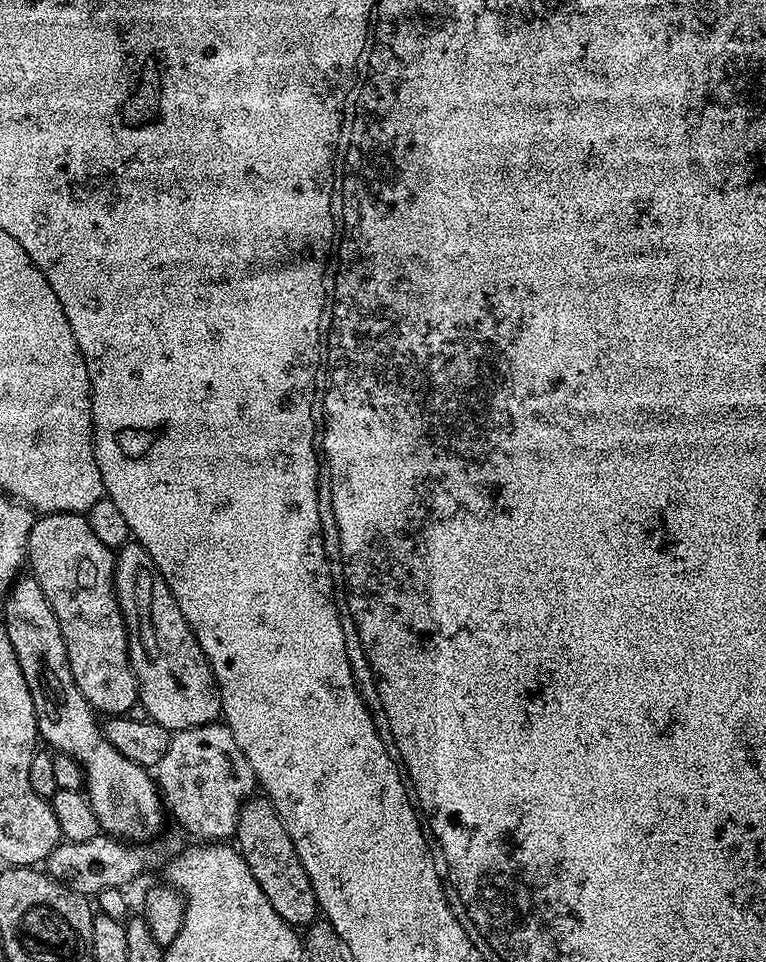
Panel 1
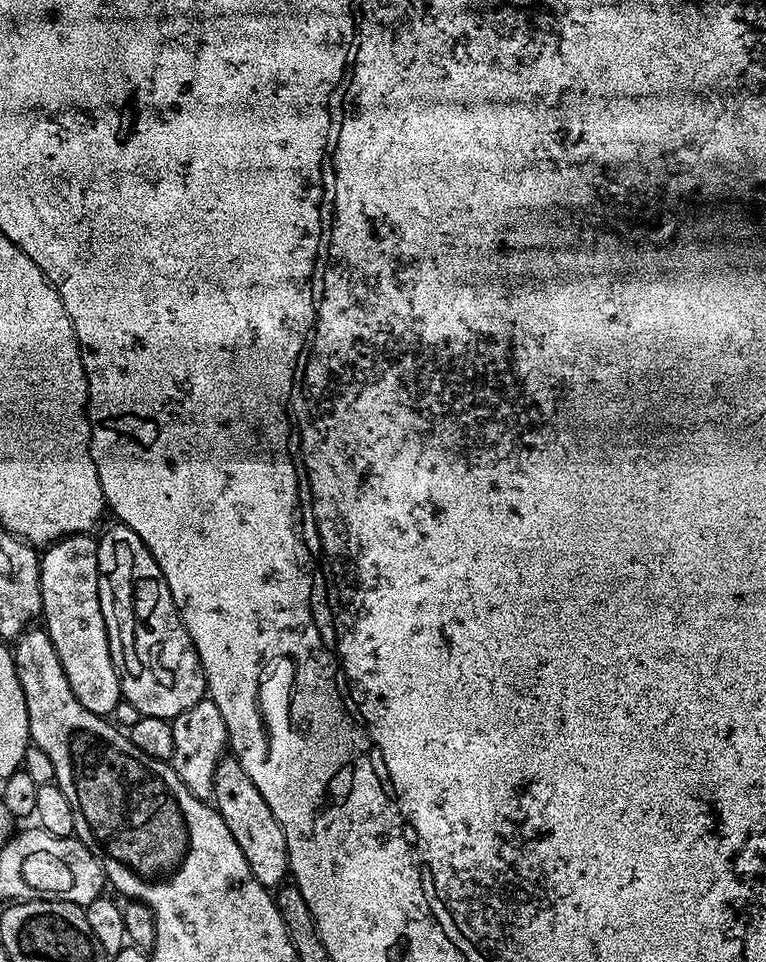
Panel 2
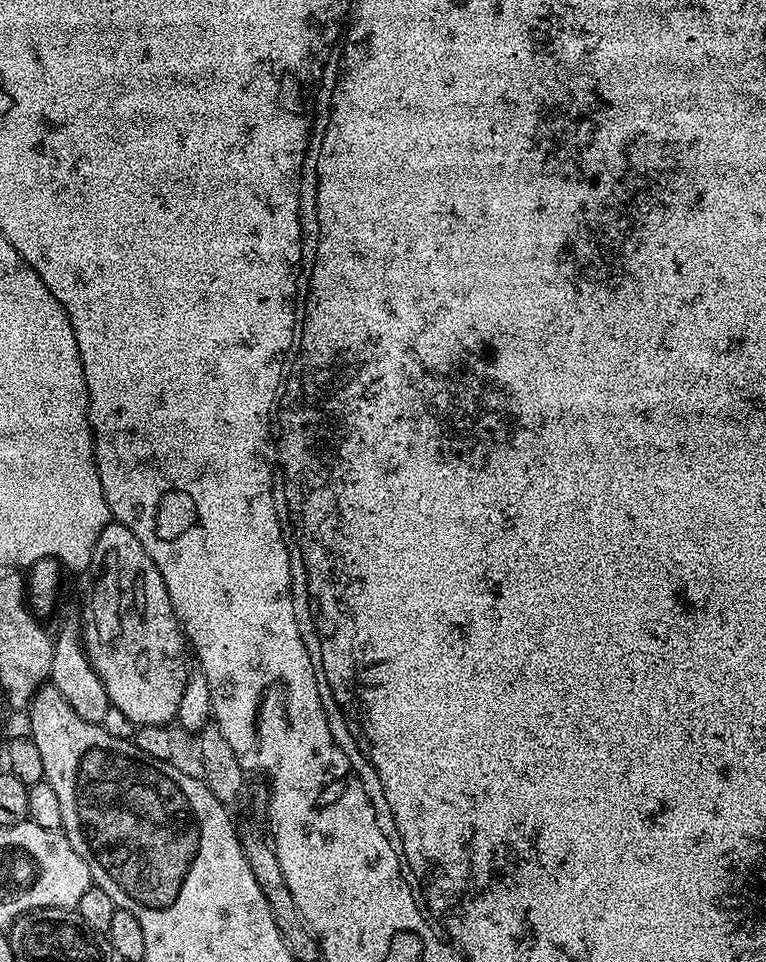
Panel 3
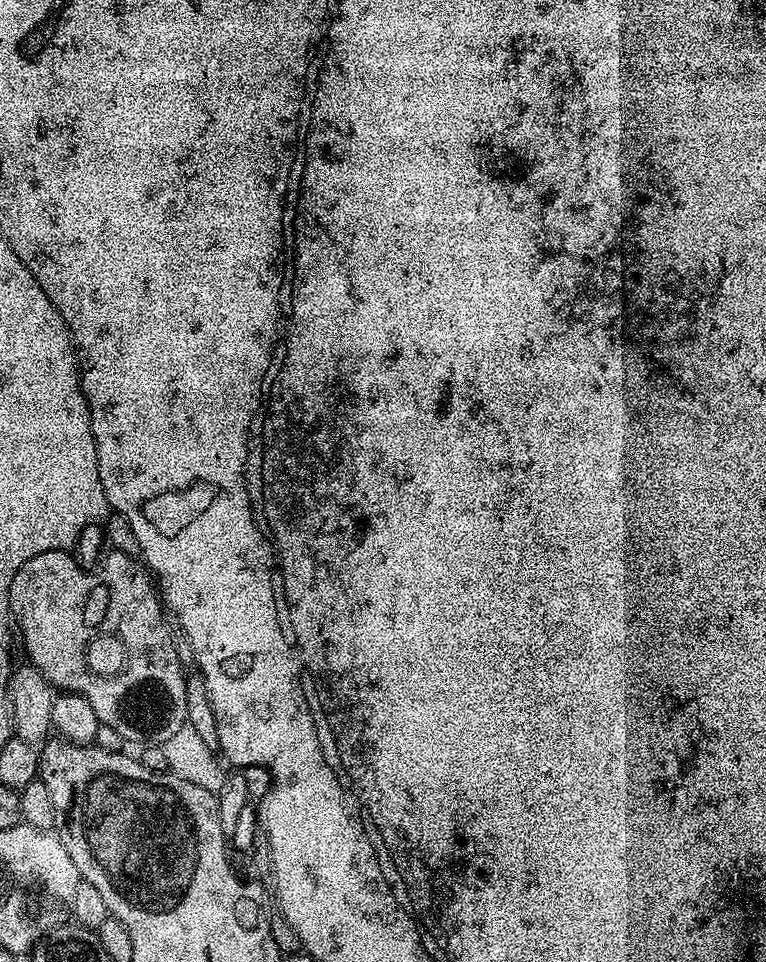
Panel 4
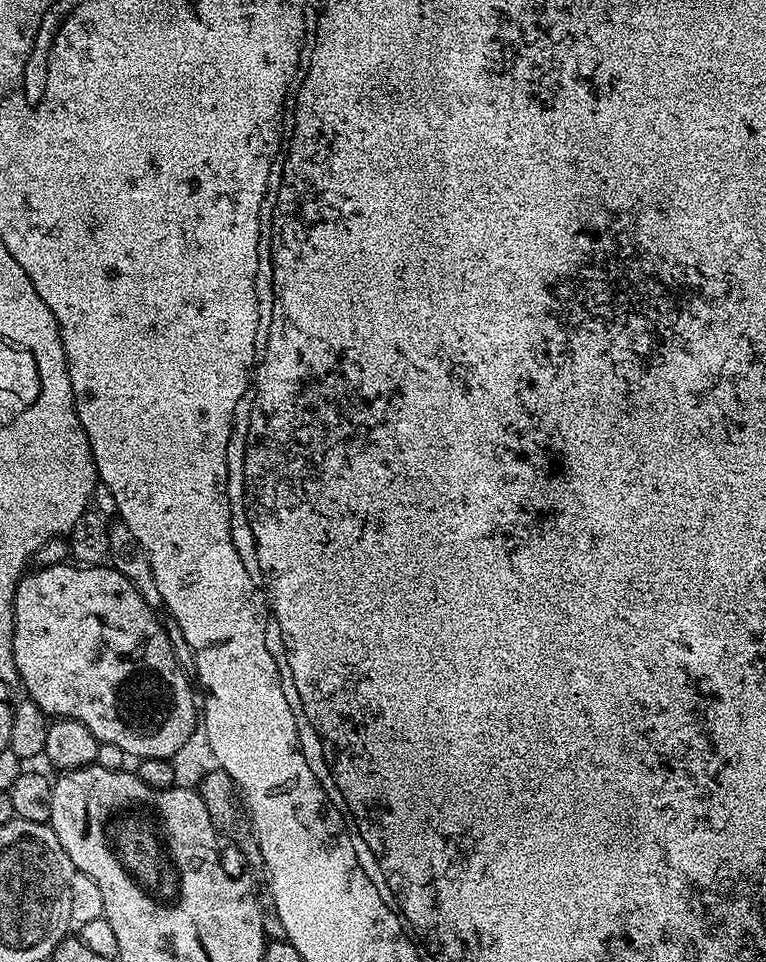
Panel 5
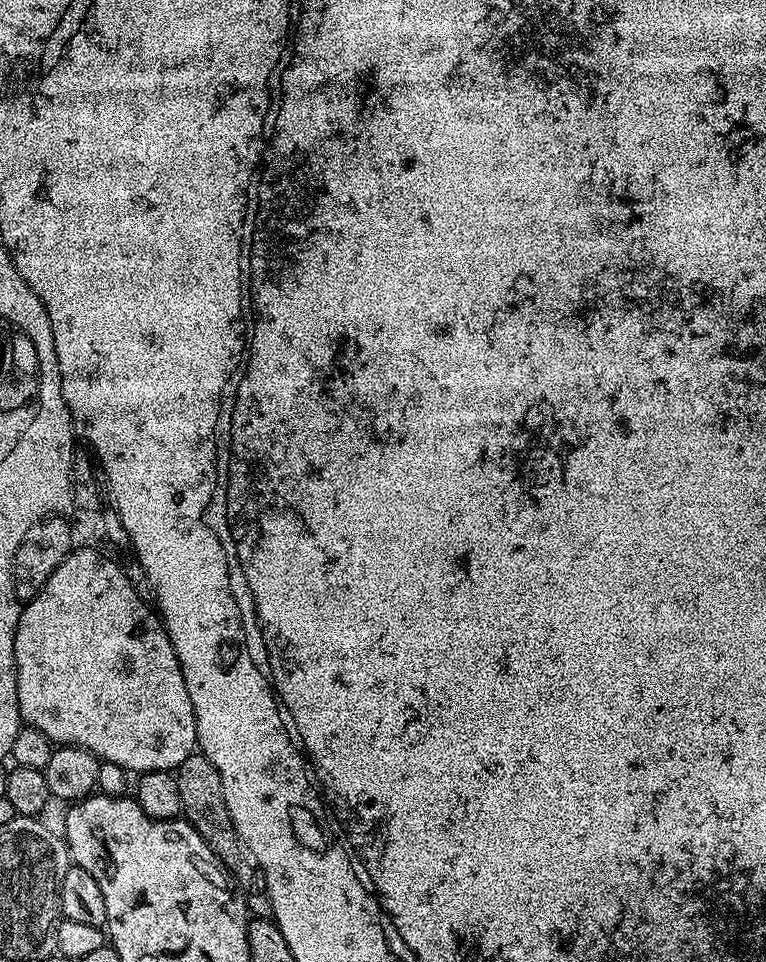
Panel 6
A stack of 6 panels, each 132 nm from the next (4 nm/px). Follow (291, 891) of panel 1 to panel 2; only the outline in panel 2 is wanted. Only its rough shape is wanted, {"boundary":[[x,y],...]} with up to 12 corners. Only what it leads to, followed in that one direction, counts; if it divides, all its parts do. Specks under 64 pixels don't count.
{"boundary":[[231,754],[212,800],[263,888],[290,872],[286,834]]}

